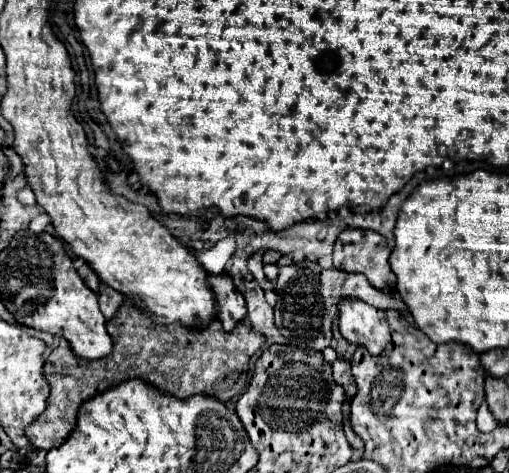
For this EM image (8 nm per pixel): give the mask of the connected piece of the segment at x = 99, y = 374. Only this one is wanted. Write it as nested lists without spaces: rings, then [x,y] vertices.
[[[131,300],[123,302],[117,316],[107,322],[107,330],[111,332],[111,338],[113,338],[113,352],[103,360],[85,362],[83,358],[73,354],[73,350],[65,338],[61,338],[59,346],[51,350],[51,354],[45,360],[45,370],[43,370],[43,374],[51,386],[47,408],[39,418],[35,418],[27,426],[27,432],[25,432],[27,438],[35,444],[35,448],[49,450],[49,446],[59,446],[63,442],[63,434],[67,434],[67,432],[63,432],[65,420],[73,422],[77,416],[75,412],[79,410],[79,406],[85,400],[89,400],[95,394],[109,390],[109,388],[113,388],[125,380],[131,380],[131,378],[143,378],[143,380],[151,382],[153,386],[157,386],[157,388],[161,388],[161,390],[165,390],[177,398],[187,398],[193,394],[209,394],[221,402],[229,402],[231,398],[241,396],[247,390],[247,384],[251,378],[251,374],[247,372],[249,370],[249,358],[265,344],[265,336],[255,332],[249,324],[245,324],[241,320],[241,322],[237,322],[233,332],[225,332],[223,326],[217,324],[215,320],[211,320],[205,328],[187,328],[187,326],[181,326],[179,322],[169,324],[169,326],[157,326],[143,316],[147,316],[147,314],[141,312]]]

